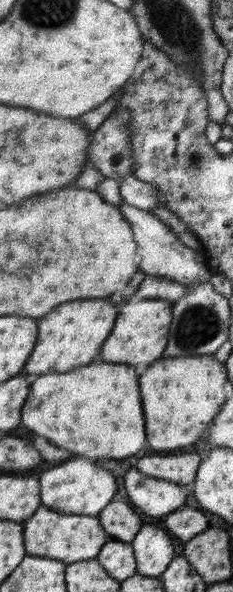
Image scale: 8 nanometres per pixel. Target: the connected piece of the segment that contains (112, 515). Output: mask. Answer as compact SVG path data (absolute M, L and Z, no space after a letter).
M114 502L106 506L99 516L111 540L132 543L144 526L144 520L126 502Z

